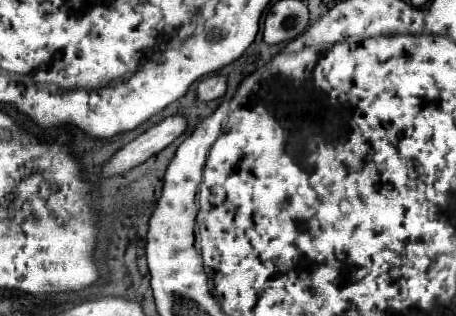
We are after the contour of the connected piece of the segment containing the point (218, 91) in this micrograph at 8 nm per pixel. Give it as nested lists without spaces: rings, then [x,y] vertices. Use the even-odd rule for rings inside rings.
[[[225,74],[205,76],[205,78],[199,82],[199,88],[197,88],[197,96],[199,96],[201,100],[205,100],[205,102],[225,96],[225,92],[227,92],[227,76],[225,76]]]

